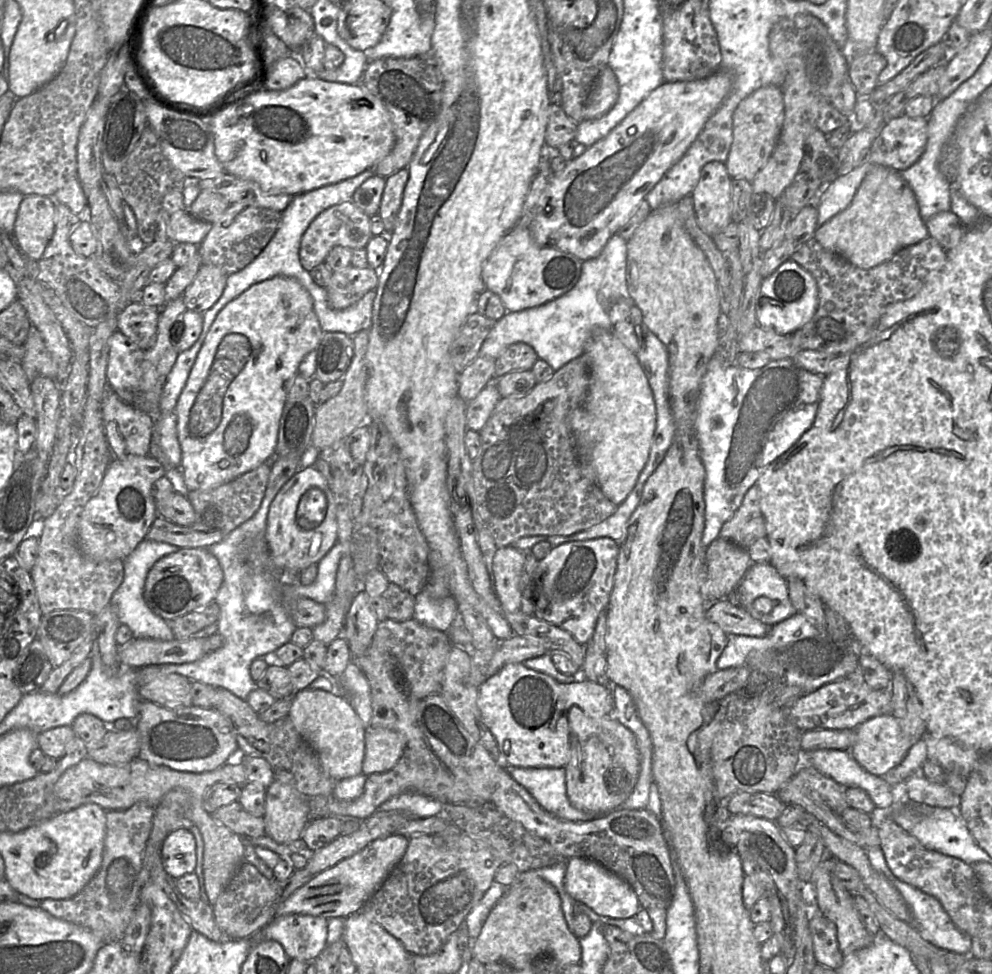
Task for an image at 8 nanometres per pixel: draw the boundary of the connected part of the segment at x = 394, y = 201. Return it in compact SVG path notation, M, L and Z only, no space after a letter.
M403 168L386 178L378 214L384 223L385 235L387 236L394 230L408 179L409 171L407 168Z

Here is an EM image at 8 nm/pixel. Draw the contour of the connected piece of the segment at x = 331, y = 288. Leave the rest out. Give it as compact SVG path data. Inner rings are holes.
M349 265L332 272L325 288L331 308L343 310L358 302L366 293L378 285L379 271L370 266L357 268Z

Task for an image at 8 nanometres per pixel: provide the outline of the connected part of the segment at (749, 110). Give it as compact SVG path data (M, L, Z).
M763 86L740 102L733 114L733 141L725 164L732 179L752 182L776 147L784 117L783 91L777 86Z

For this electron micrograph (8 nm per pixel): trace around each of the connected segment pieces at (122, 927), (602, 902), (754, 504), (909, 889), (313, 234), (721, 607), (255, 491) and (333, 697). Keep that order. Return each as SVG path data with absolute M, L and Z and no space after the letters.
M137 802L125 810L106 811L106 835L102 863L87 885L69 899L45 899L40 908L52 916L84 927L99 936L103 943L121 942L139 902L138 875L144 866L144 850L149 838L154 807Z
M568 859L564 888L574 901L585 904L600 916L630 918L635 917L642 908L637 894L629 883L592 859Z
M757 485L747 491L741 506L724 523L720 537L743 548L766 537L766 524L760 508L760 493Z
M881 845L868 849L867 853L872 867L883 874L896 887L909 905L912 914L911 925L918 931L920 936L939 949L969 956L972 947L972 937L954 924L940 901L896 878L886 862Z
M346 201L331 206L321 212L309 225L302 236L299 258L302 267L310 272L323 263L334 247L342 246L351 250L365 248L373 237L371 232L372 217L359 209L353 201Z
M733 596L711 601L710 604L706 610L707 618L719 625L729 636L763 637L772 629L772 626L753 618L746 610L738 606Z
M265 462L232 481L209 489L188 491L186 497L193 506L195 520L189 526L174 524L157 516L145 539L164 542L179 548L206 547L222 541L232 530L250 519L261 505L265 494L271 462Z
M319 689L295 692L288 713L295 728L315 750L323 770L335 781L362 774L366 729L344 694Z

